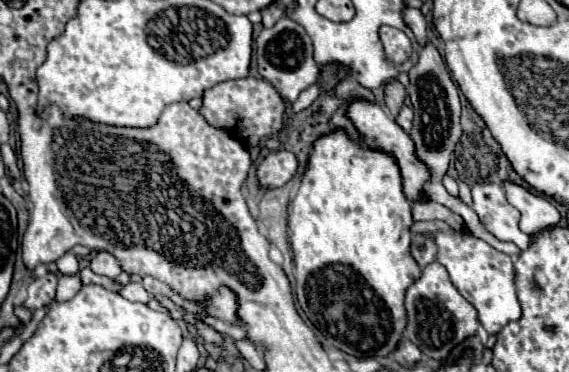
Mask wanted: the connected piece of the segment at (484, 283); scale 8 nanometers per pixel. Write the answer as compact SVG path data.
M430 220L430 222L412 222L410 232L414 234L428 234L432 236L438 252L436 262L440 262L448 274L452 284L458 292L476 308L480 324L488 330L488 334L498 334L510 320L520 318L520 302L516 298L516 272L512 266L512 258L494 250L484 240L472 236L468 230L454 230L446 222Z

